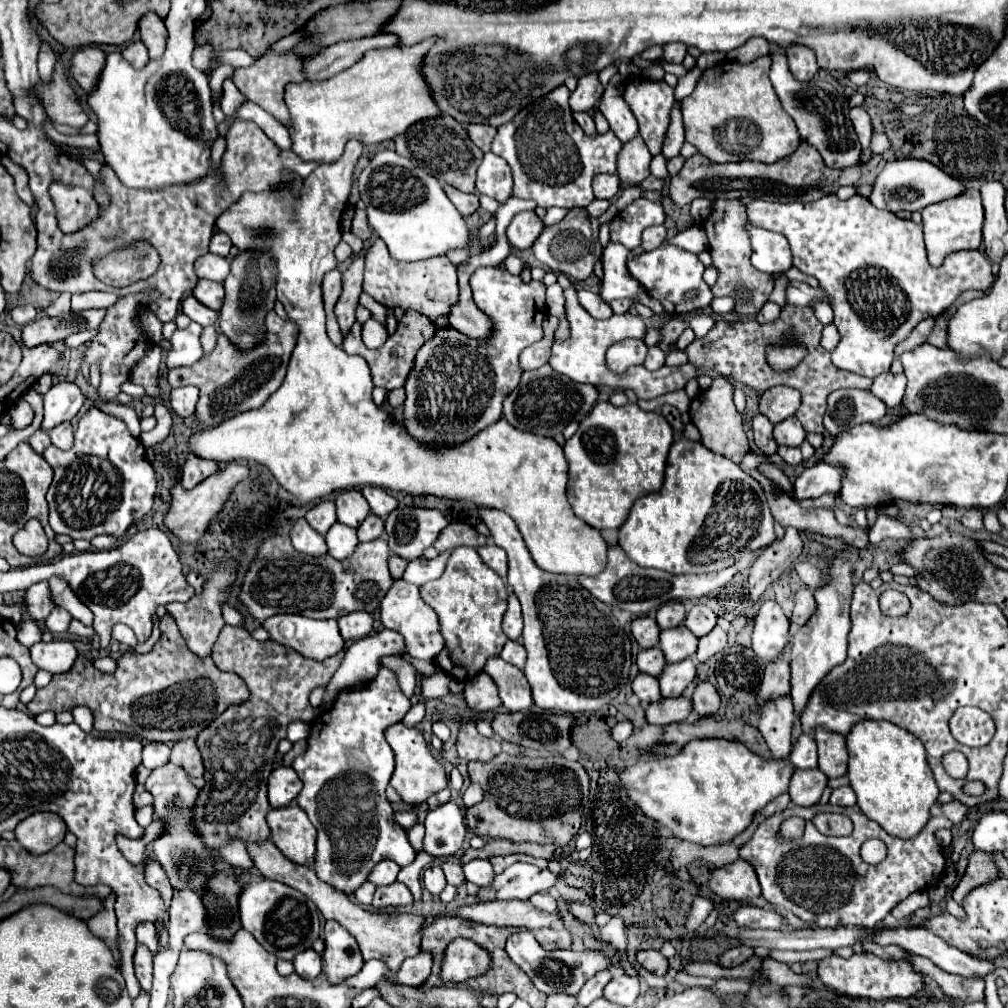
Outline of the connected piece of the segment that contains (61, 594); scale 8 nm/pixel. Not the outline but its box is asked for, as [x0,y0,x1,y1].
[50,576,94,626]

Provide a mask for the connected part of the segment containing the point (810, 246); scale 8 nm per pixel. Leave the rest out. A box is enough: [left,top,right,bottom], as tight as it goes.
[746,194,992,378]

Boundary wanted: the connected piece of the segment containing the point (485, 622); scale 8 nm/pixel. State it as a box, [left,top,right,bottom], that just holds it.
[420,546,508,680]

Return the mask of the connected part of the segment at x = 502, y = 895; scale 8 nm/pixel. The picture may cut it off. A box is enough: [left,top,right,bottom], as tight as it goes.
[474,862,562,902]

